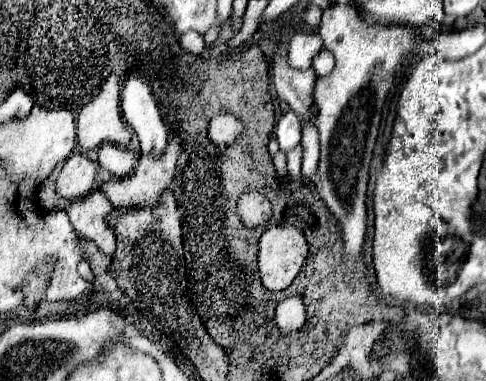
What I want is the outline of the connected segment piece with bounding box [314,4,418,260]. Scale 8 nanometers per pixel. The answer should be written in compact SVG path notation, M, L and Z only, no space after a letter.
M332 4L324 10L318 34L326 50L336 58L336 66L326 78L318 78L314 86L314 102L318 108L316 126L320 132L320 178L322 200L342 224L346 256L352 260L362 254L366 234L366 186L368 166L378 136L380 112L394 84L396 68L418 46L412 30L406 26L368 24L358 8Z

